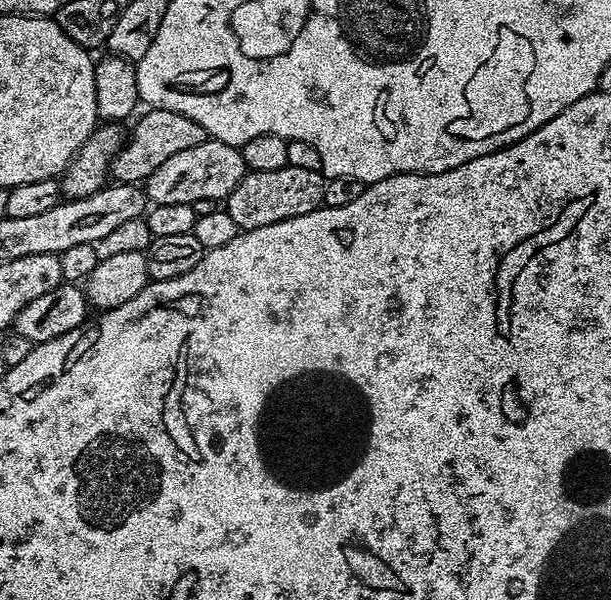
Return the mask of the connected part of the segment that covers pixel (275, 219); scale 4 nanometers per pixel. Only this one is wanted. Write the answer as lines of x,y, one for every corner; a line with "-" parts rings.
285,165
280,171
247,172
242,182
224,198
224,208
239,231
268,227
296,215
308,215
322,205
327,178
319,171
304,171

